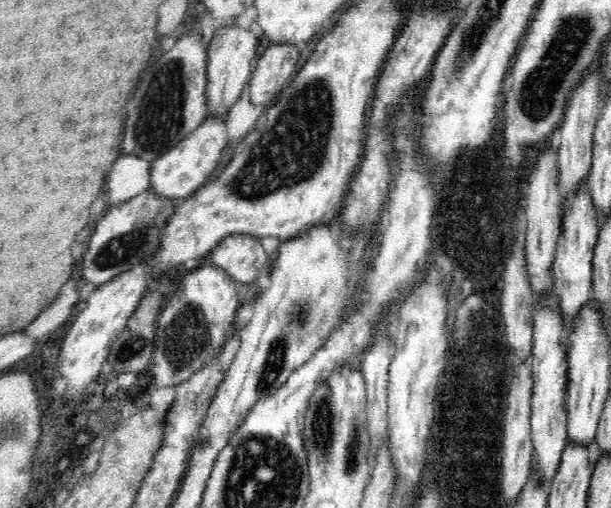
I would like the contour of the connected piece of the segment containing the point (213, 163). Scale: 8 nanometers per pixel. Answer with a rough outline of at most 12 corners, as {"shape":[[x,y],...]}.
{"shape":[[209,114],[151,162],[150,189],[183,200],[227,146],[227,114]]}

